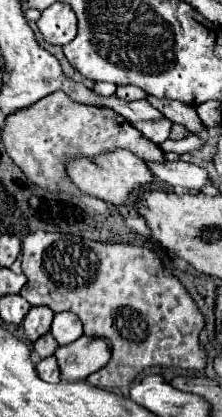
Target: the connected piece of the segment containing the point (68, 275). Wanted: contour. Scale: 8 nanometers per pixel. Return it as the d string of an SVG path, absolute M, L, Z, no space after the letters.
M32 232L22 240L22 270L28 276L28 282L22 288L20 296L24 296L30 306L48 306L50 310L78 308L74 314L82 320L84 334L104 336L112 344L112 360L106 368L90 374L86 378L88 384L104 390L124 388L128 386L128 380L134 380L142 370L150 366L204 370L206 356L200 348L204 316L184 286L174 276L164 272L160 258L152 250L128 244L102 244L84 240L80 236Z

